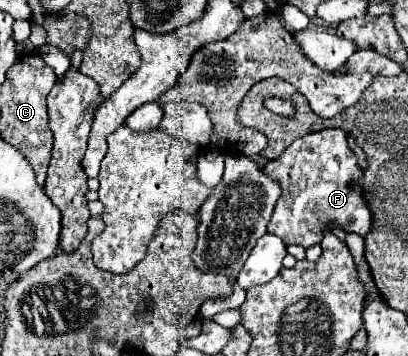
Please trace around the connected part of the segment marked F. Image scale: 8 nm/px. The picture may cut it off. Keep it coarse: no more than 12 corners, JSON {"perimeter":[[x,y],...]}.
{"perimeter":[[347,133],[295,139],[263,167],[281,185],[267,231],[301,247],[373,215]]}

